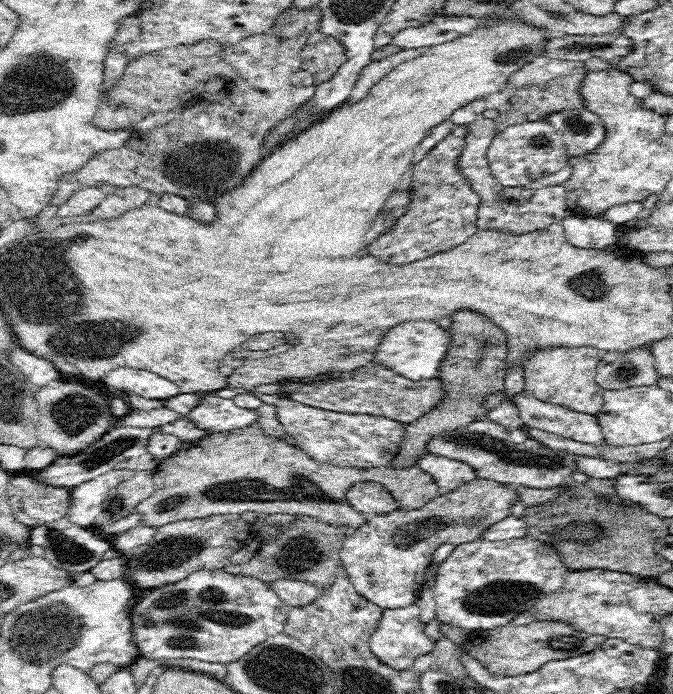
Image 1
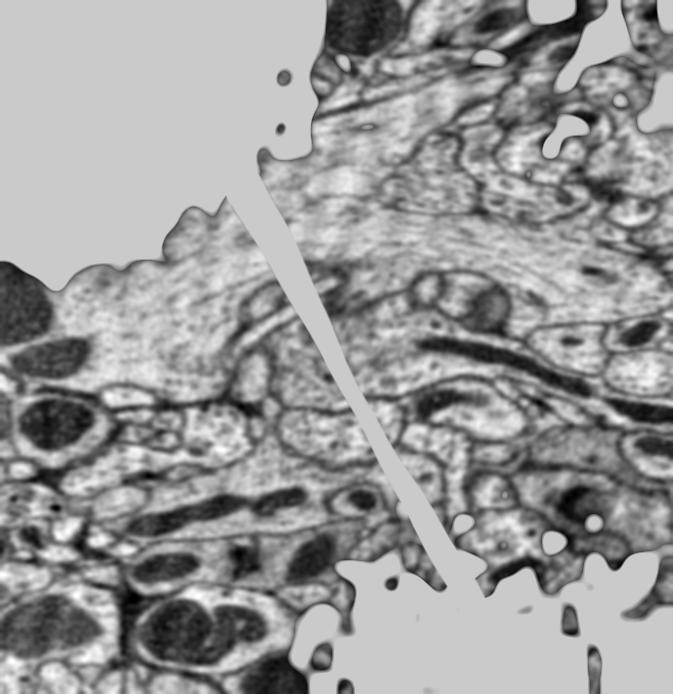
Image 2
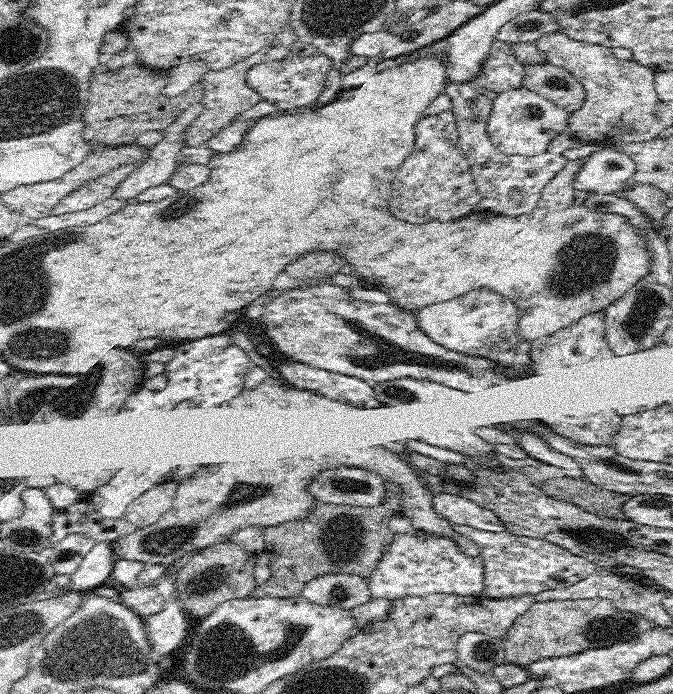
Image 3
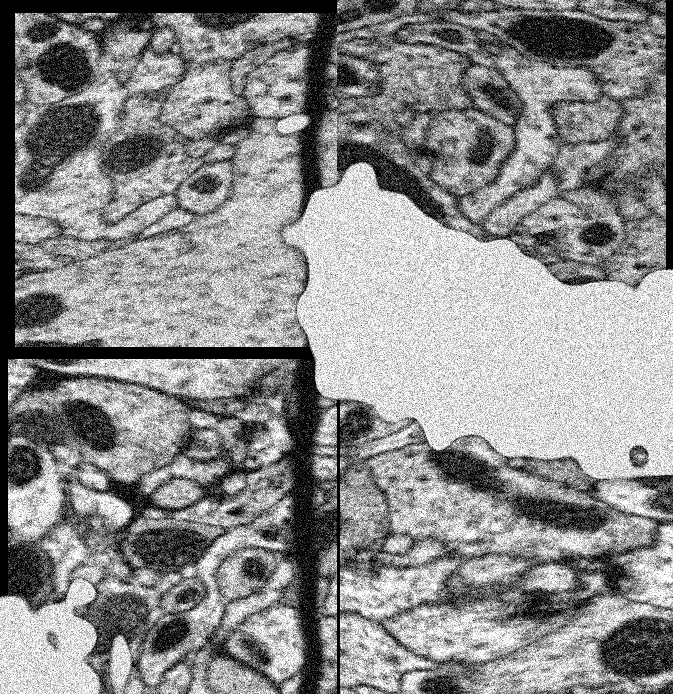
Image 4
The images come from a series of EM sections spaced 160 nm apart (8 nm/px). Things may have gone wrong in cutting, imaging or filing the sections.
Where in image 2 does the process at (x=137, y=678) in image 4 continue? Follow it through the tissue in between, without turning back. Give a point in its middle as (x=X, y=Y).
(x=64, y=683)

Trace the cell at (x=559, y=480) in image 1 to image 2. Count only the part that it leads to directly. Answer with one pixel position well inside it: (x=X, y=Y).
(x=473, y=404)

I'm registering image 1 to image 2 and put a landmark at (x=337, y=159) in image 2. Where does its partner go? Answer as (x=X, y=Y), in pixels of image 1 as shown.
(x=322, y=203)

